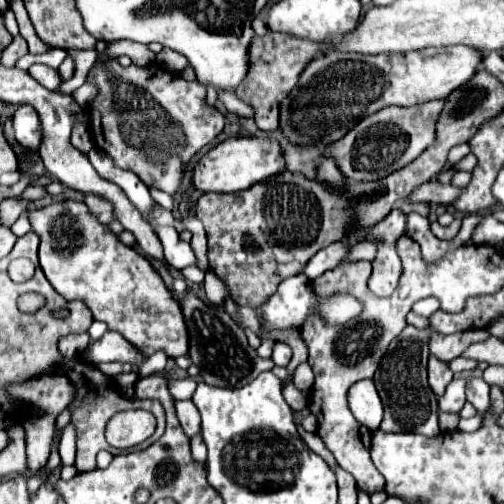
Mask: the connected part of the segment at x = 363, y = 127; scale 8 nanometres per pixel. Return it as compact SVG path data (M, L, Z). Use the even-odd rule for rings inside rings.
M446 99L428 101L424 105L414 107L396 107L390 105L364 117L346 137L326 147L326 155L334 157L342 167L342 173L350 181L378 181L388 177L390 173L410 165L410 161L418 159L430 145L436 141L436 125L442 115Z

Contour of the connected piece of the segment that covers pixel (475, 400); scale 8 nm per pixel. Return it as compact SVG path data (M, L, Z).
M472 377L470 385L466 387L466 397L468 401L476 407L476 411L480 415L492 413L492 401L490 401L490 387L484 379L480 377Z

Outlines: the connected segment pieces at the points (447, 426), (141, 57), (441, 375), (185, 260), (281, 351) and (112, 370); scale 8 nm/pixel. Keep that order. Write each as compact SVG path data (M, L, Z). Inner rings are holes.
M438 413L440 417L440 429L442 431L456 431L458 429L458 413Z
M116 41L108 45L102 59L116 59L120 55L128 55L134 65L148 65L150 61L156 61L156 55L146 45L140 45L136 41Z
M430 357L430 361L428 361L428 381L430 381L432 391L438 397L442 397L448 383L452 381L452 371L448 369L448 365L444 361L438 361L436 357Z
M152 225L154 233L158 235L162 247L164 247L164 257L166 261L176 267L178 271L188 267L188 265L196 265L196 255L190 247L190 243L182 241L180 235L174 231L174 227L162 227L162 225Z
M276 343L274 353L272 353L272 361L274 361L274 365L286 367L286 365L288 365L288 361L290 361L290 357L292 357L290 347L288 347L288 345L284 345L284 343Z
M118 362L102 363L97 366L106 376L113 377L120 373L131 372L130 364L123 364Z

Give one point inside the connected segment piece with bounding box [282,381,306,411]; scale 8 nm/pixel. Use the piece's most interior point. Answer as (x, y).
(291, 394)

